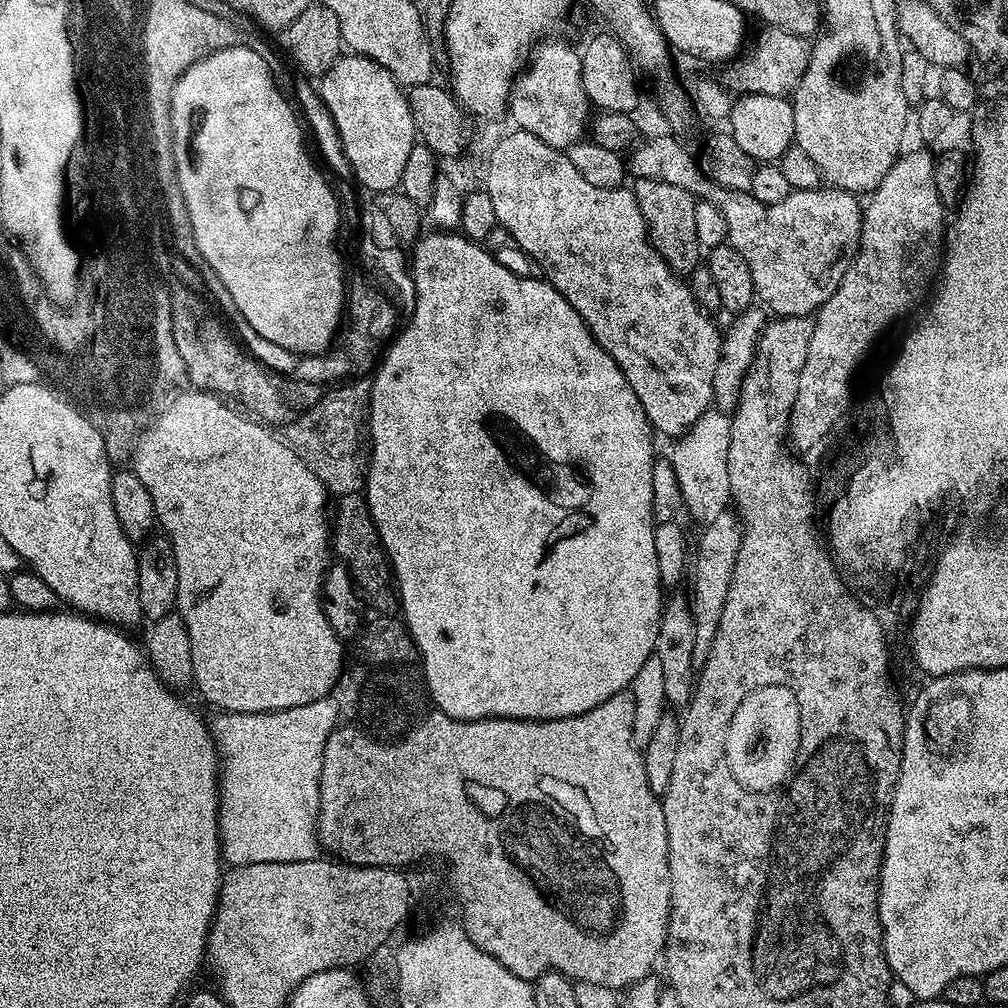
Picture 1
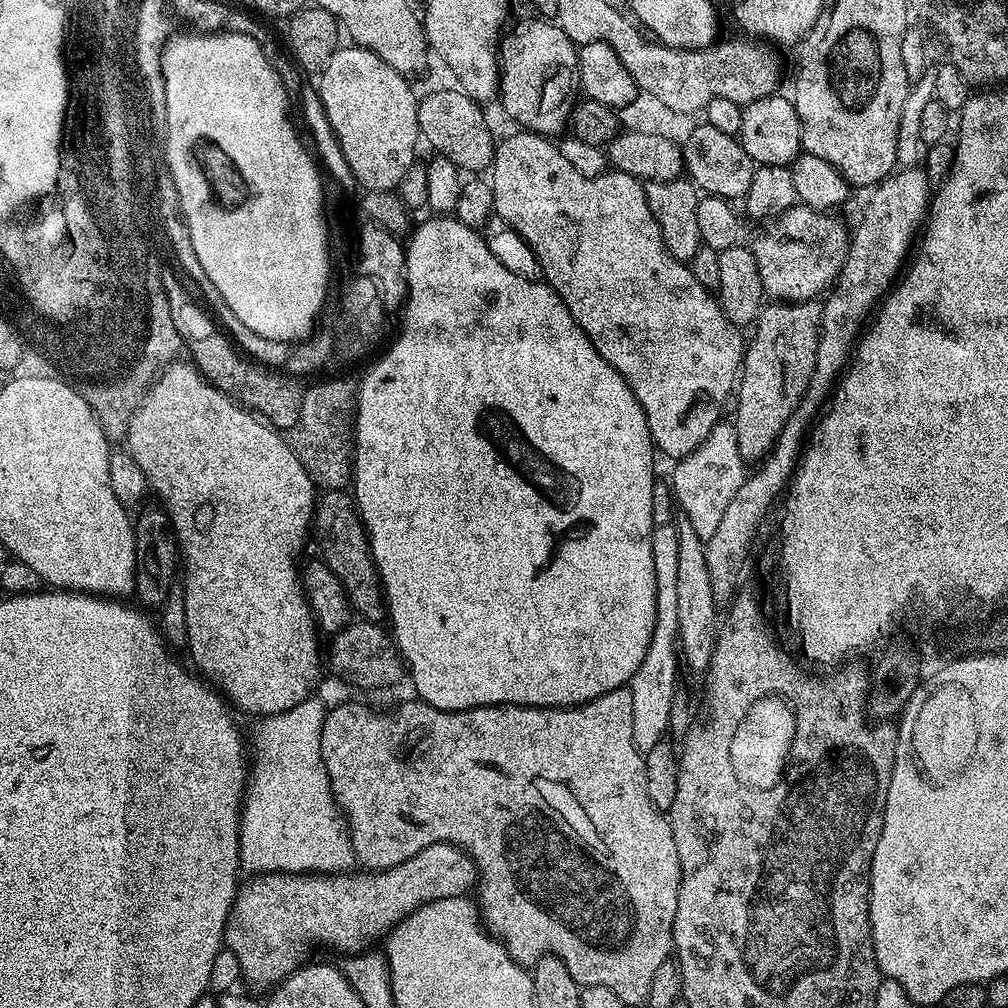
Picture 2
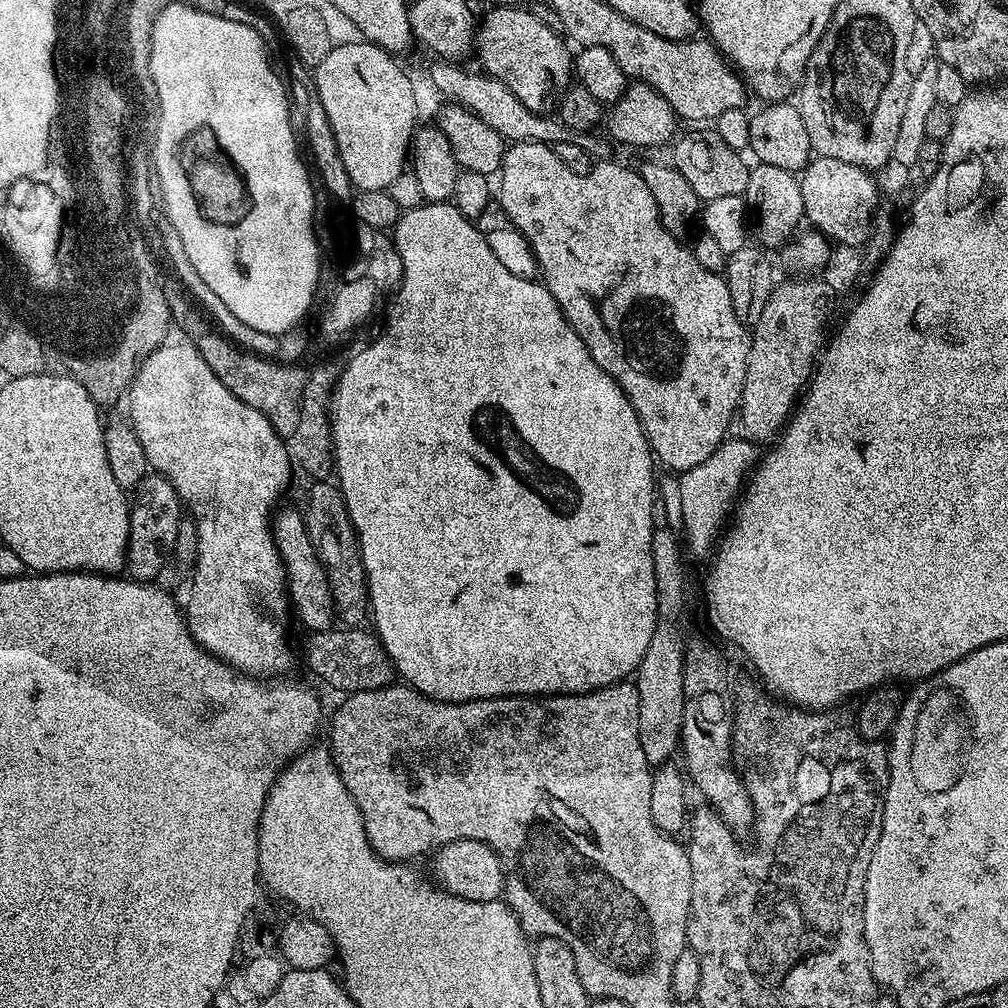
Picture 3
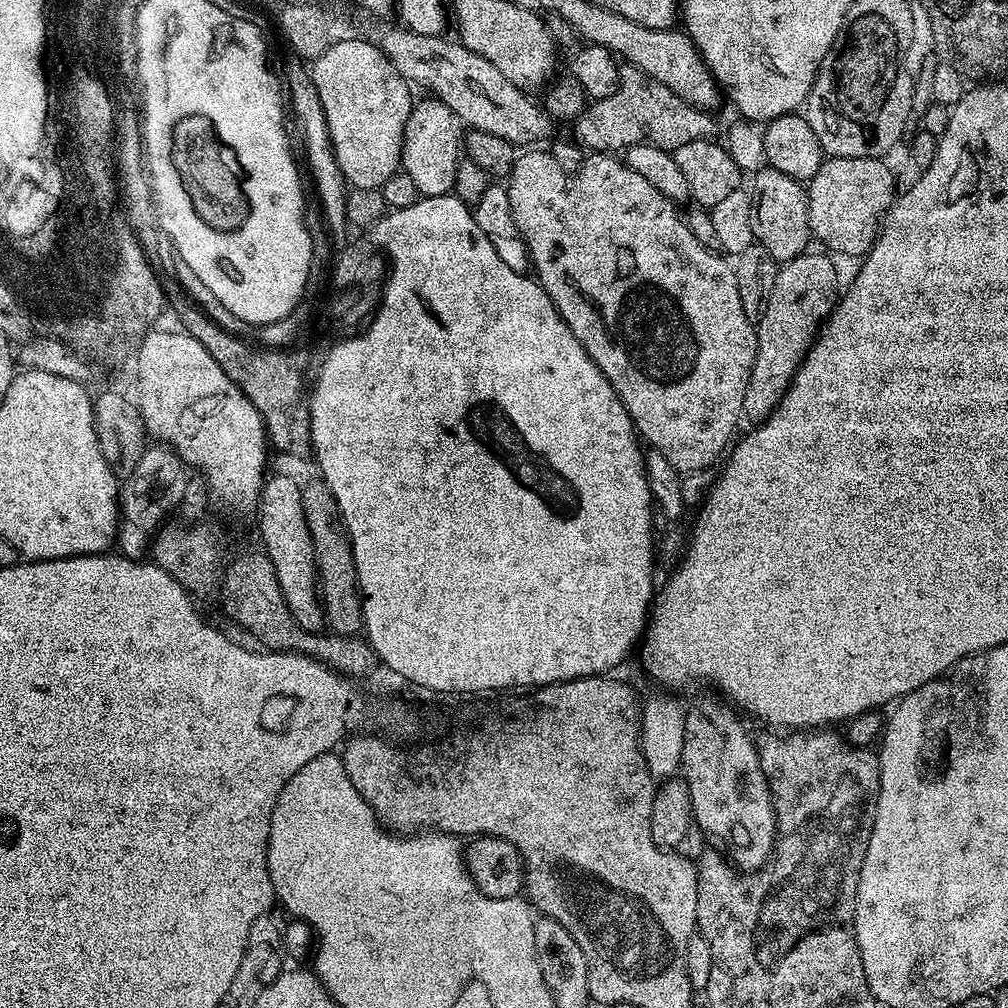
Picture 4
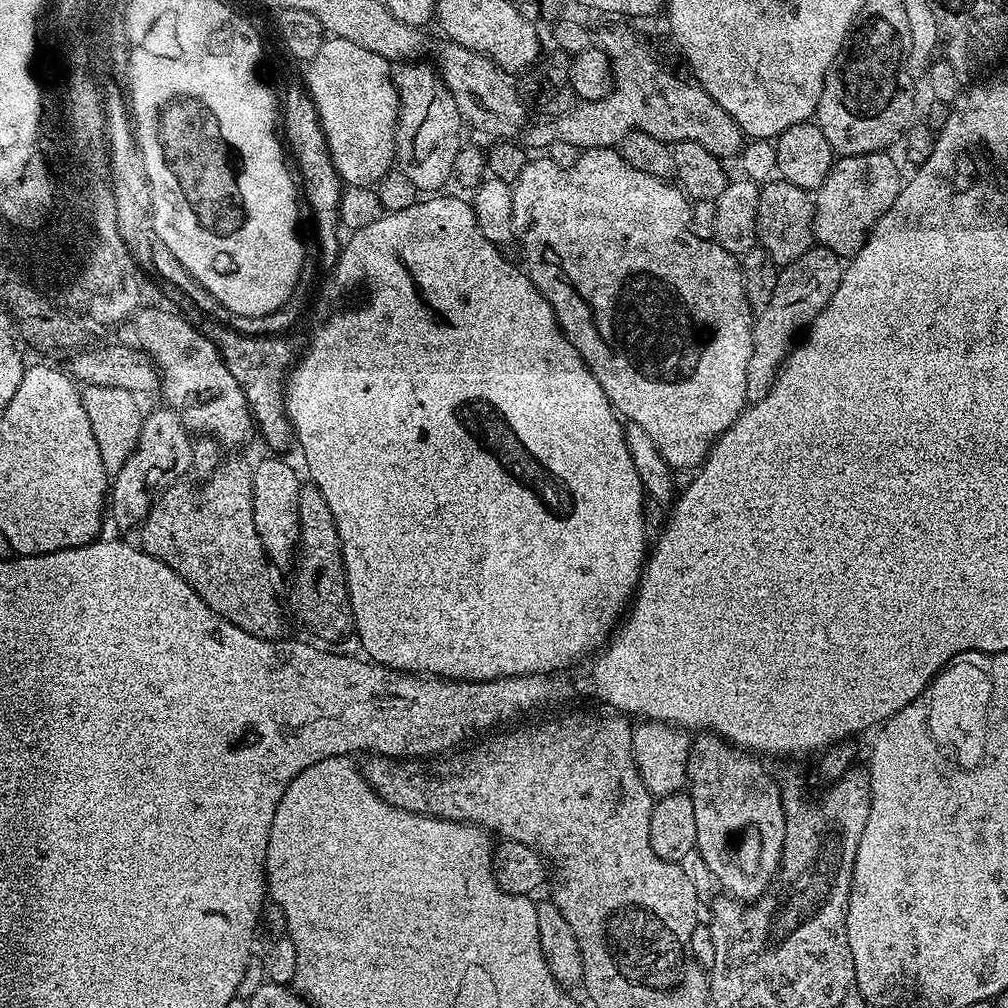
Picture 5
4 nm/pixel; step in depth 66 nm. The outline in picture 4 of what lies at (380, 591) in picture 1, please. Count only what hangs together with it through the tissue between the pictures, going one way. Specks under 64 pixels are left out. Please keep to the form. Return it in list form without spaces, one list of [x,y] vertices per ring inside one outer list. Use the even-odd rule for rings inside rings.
[[[313,478],[301,487],[302,510],[306,514],[306,526],[310,526],[310,538],[314,546],[318,591],[324,606],[324,619],[331,618],[334,633],[337,636],[350,636],[363,629],[364,621],[360,618],[359,584],[356,581],[356,567],[352,543],[348,541],[348,533],[340,523],[340,511],[324,481]]]

